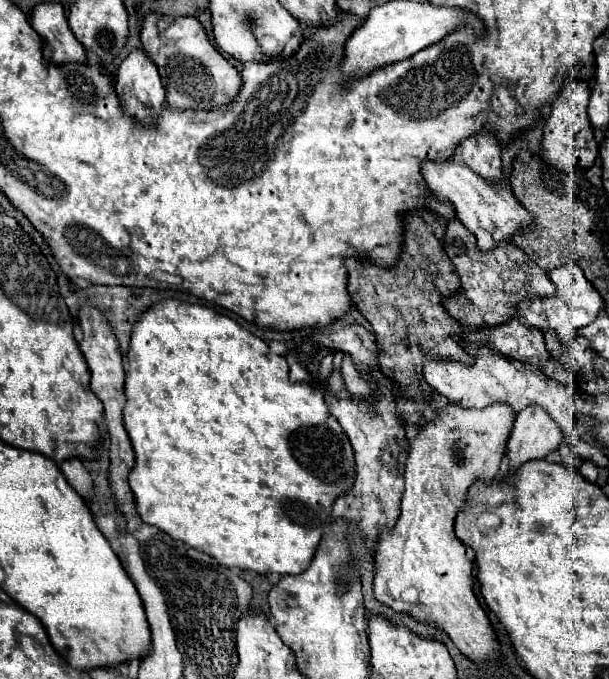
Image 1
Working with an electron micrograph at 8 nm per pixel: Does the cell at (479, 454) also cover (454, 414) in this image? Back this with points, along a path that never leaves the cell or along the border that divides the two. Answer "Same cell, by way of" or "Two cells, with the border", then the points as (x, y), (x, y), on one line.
Same cell, by way of (475, 448)

